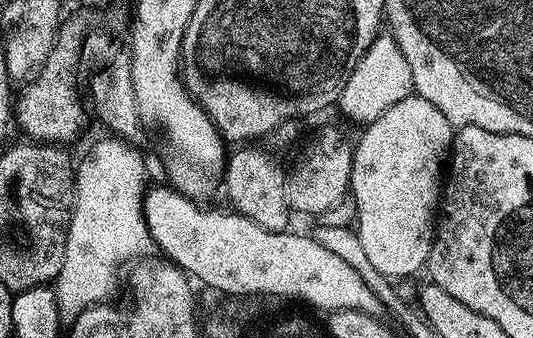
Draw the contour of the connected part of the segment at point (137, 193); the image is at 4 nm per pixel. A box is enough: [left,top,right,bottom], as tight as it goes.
[52,136,152,320]

